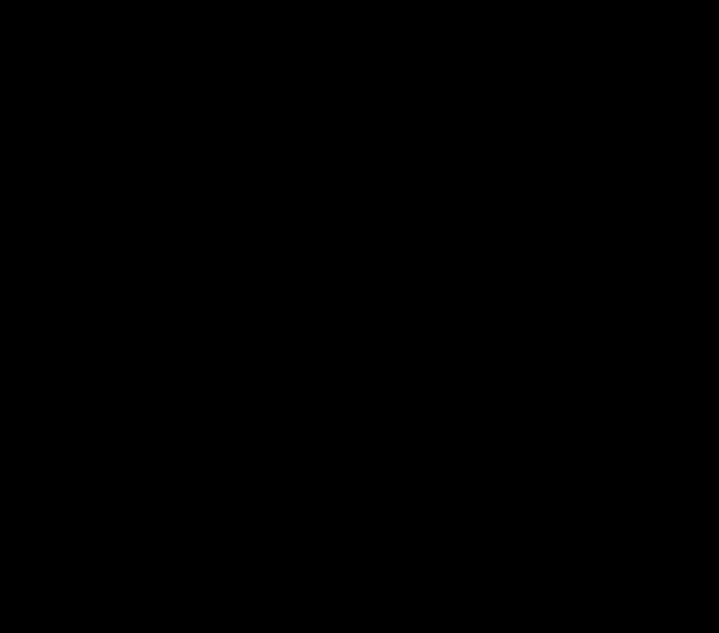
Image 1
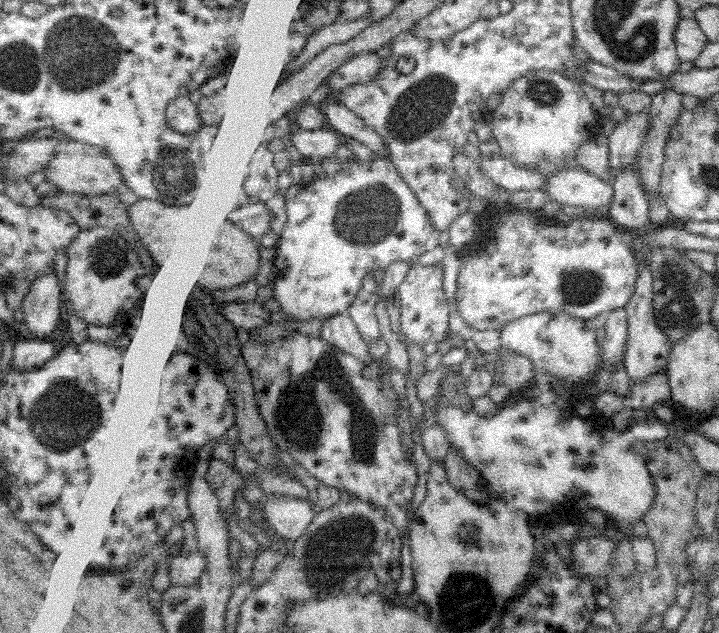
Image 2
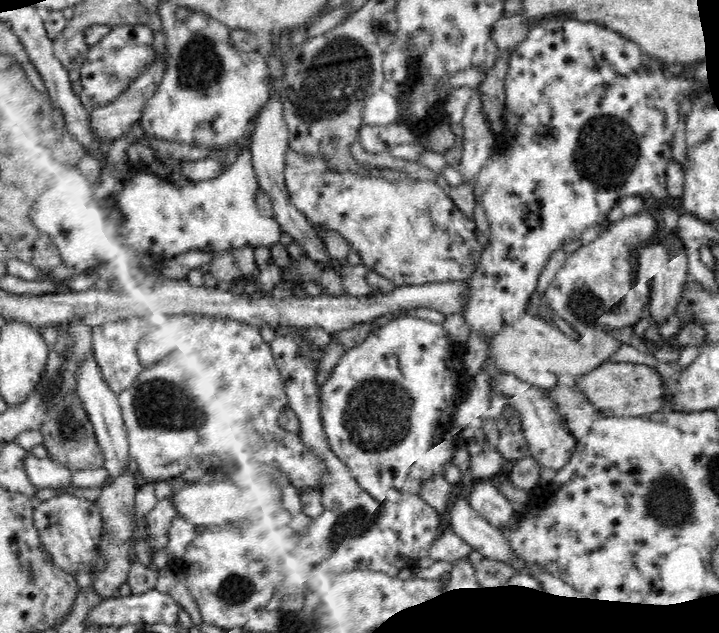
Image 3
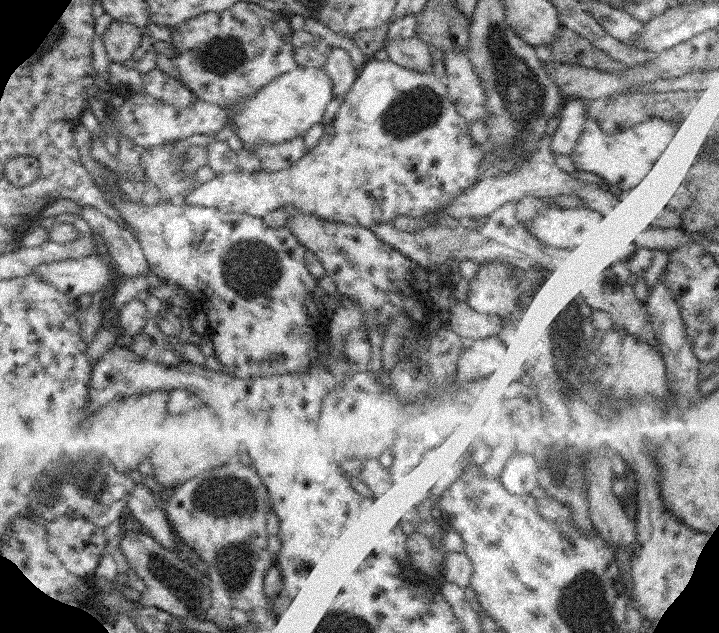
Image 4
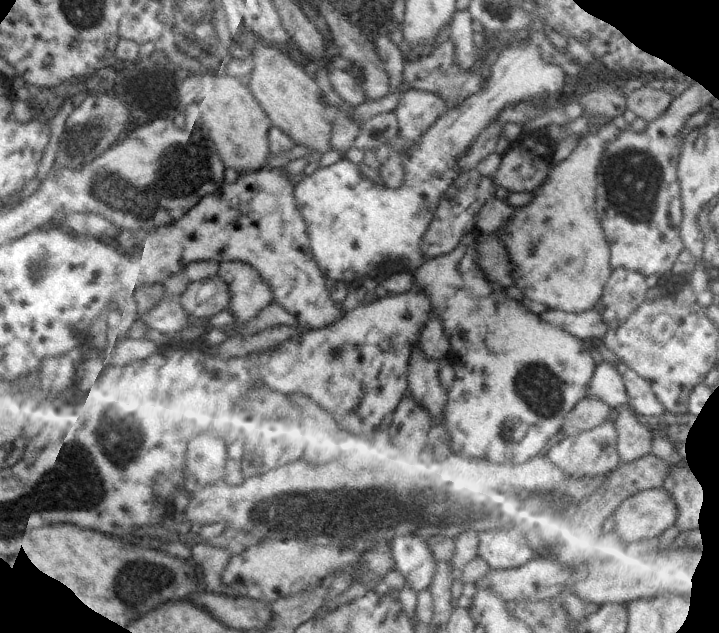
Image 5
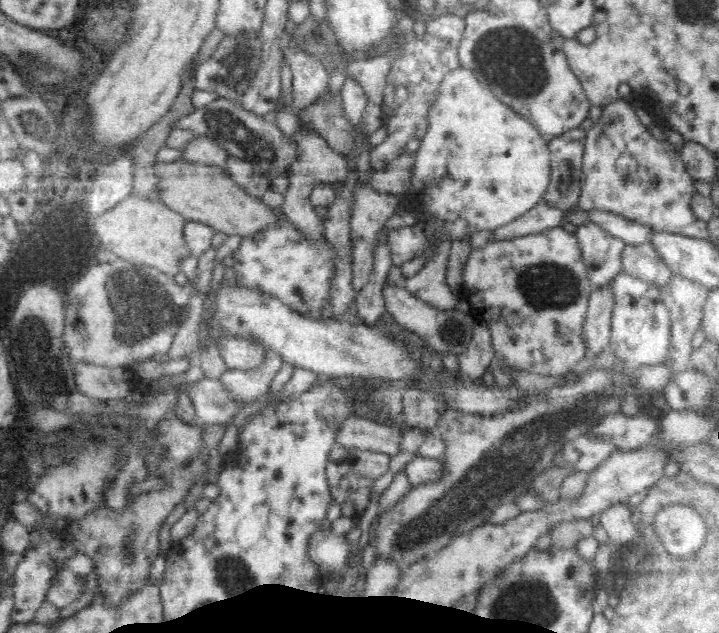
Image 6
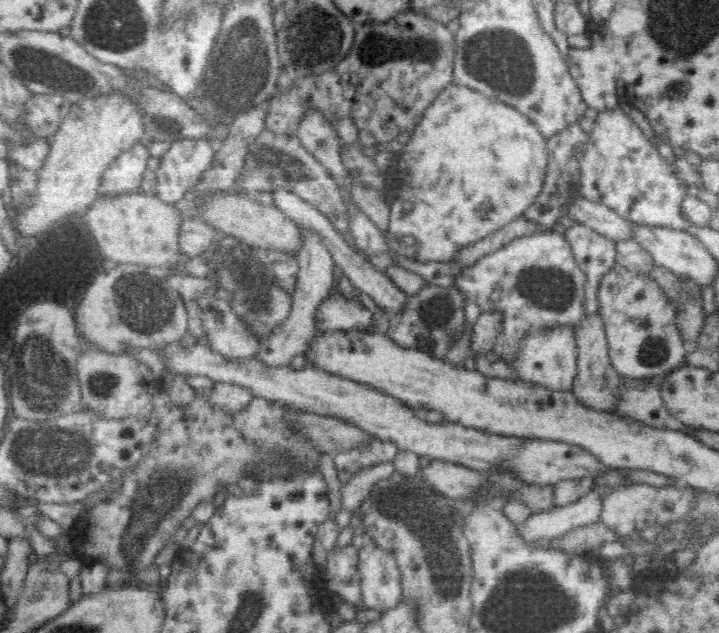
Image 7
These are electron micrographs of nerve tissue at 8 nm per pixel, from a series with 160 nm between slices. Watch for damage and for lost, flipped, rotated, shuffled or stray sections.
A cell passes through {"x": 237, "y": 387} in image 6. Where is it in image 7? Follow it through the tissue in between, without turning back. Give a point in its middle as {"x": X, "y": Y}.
{"x": 317, "y": 268}

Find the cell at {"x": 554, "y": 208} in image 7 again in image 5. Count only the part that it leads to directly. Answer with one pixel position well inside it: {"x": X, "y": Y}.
{"x": 625, "y": 289}

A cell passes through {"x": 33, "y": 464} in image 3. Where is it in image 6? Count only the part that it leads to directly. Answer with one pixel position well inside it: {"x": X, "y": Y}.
{"x": 631, "y": 233}

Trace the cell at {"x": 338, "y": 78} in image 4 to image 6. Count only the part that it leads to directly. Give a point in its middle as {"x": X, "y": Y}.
{"x": 544, "y": 217}

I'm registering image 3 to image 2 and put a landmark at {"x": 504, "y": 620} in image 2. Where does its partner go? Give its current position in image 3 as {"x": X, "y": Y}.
{"x": 161, "y": 50}

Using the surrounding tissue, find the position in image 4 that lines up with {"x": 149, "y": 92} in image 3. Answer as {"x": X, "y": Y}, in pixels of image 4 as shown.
{"x": 663, "y": 316}

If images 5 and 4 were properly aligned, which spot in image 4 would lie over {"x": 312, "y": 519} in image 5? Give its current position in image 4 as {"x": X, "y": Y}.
{"x": 579, "y": 356}

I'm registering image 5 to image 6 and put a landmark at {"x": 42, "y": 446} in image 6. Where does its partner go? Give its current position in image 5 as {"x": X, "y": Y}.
{"x": 15, "y": 252}

